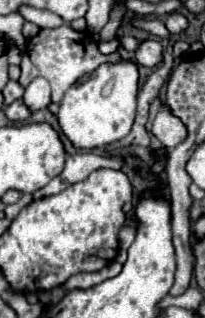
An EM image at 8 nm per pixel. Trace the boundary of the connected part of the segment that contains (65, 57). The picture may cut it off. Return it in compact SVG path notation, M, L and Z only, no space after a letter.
M62 24L58 28L42 28L34 38L30 38L28 48L22 54L22 74L20 74L20 86L28 86L36 76L42 76L50 82L52 86L52 102L60 102L66 94L66 90L84 74L94 72L100 64L116 64L120 62L120 54L112 52L112 54L100 54L96 40L89 35L89 42L86 32L78 32L74 30L70 24Z

